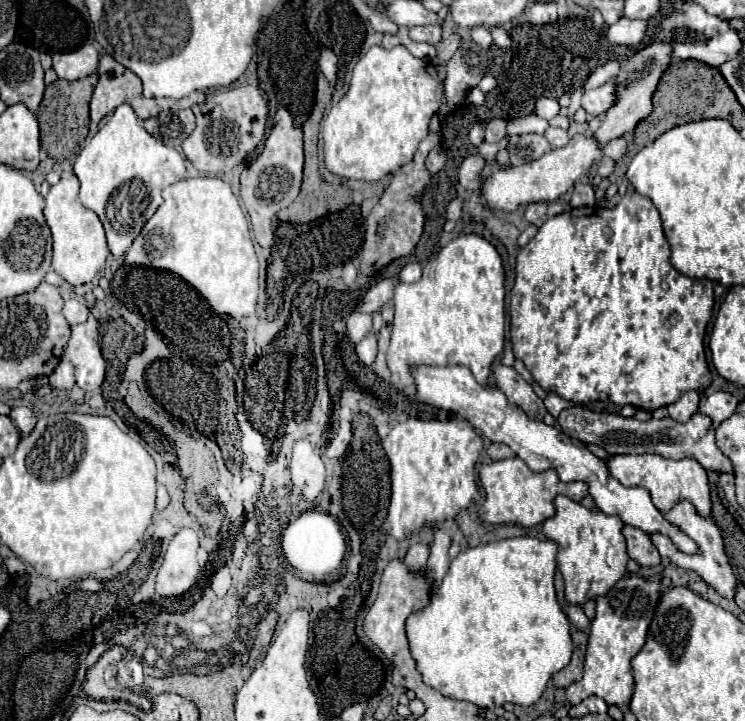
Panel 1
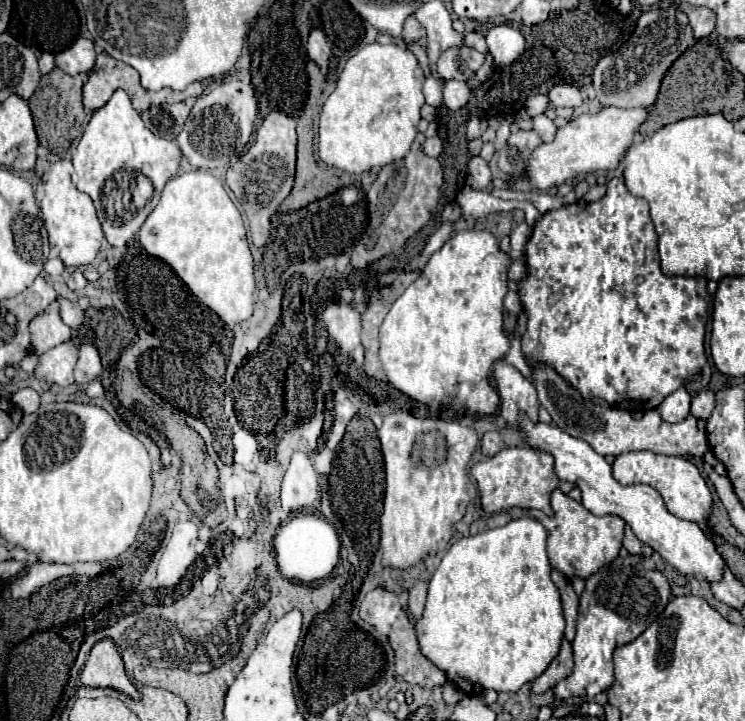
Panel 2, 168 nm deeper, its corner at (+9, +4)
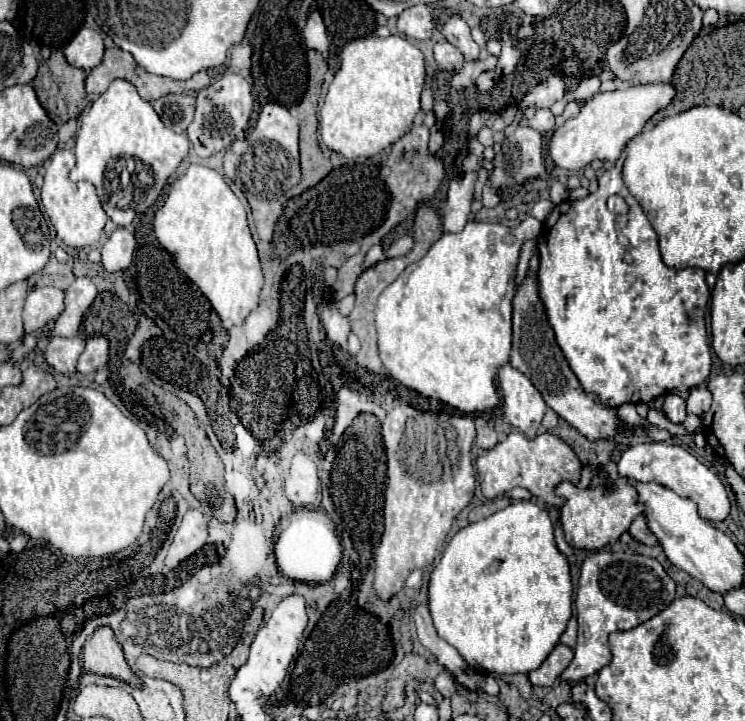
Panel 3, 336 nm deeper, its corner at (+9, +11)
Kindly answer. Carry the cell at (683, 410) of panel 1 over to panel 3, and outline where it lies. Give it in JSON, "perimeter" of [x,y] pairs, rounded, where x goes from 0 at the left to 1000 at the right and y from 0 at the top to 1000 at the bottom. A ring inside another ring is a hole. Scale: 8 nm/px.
{"perimeter":[[[894,548],[891,573],[902,587],[918,587],[918,581],[921,581],[921,556],[910,548]]]}

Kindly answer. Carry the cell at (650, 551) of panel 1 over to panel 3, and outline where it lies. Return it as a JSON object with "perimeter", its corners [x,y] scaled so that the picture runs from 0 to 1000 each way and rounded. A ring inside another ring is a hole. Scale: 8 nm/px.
{"perimeter":[[[856,714],[856,717],[848,723],[848,728],[846,728],[846,742],[848,742],[854,750],[867,753],[867,756],[881,756],[881,753],[883,753],[881,745],[872,739],[864,714]]]}

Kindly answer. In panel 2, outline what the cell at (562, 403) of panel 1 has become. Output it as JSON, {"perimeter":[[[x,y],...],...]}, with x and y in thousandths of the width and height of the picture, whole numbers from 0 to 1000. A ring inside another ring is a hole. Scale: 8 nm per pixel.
{"perimeter":[[[695,458],[690,460],[690,472],[687,472],[685,485],[682,485],[682,491],[679,491],[679,497],[677,497],[677,499],[679,499],[682,505],[687,505],[690,510],[695,510],[706,527],[717,530],[717,519],[714,519],[714,513],[711,513],[709,502],[706,502],[706,499],[703,499],[703,494],[701,494],[701,485],[698,485],[698,463],[695,463]]]}

